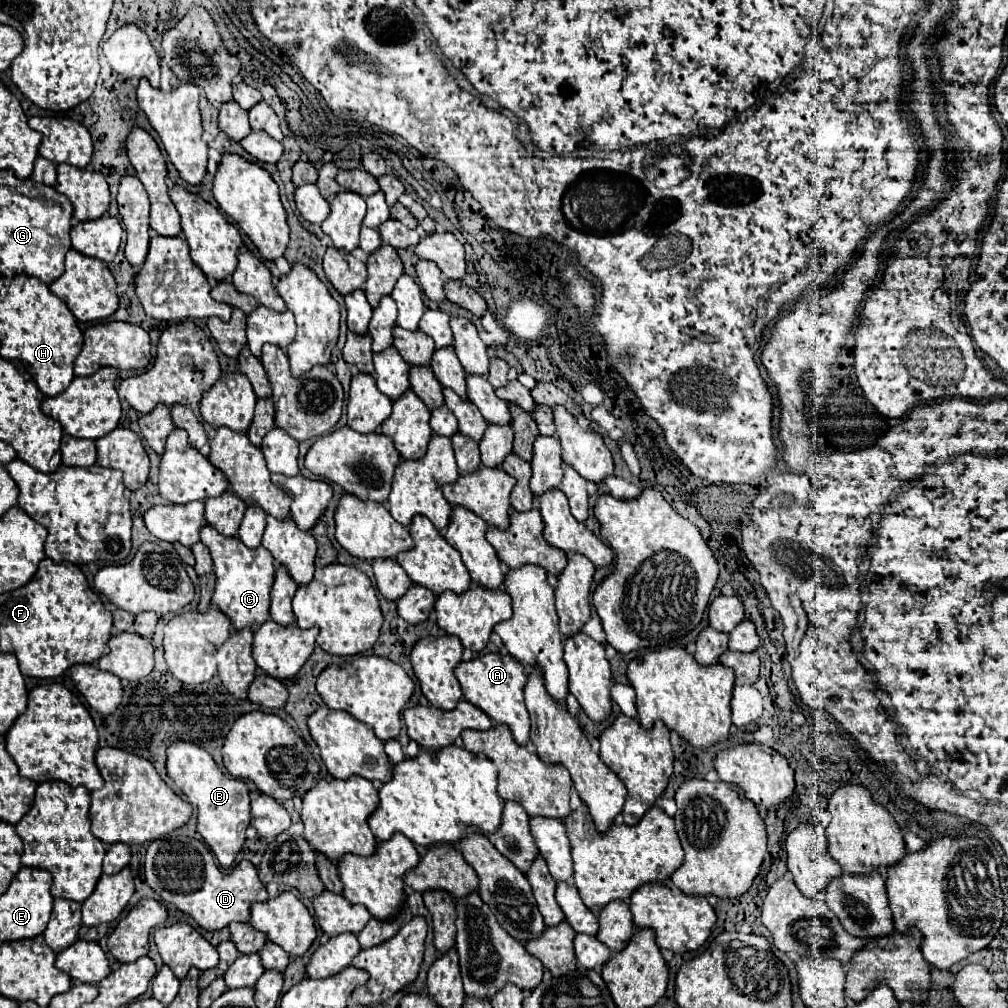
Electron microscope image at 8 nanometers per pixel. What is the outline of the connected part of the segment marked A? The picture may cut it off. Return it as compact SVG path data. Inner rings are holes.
M488 653L488 655L476 657L472 661L462 661L454 669L454 675L462 687L466 701L470 701L474 707L482 709L496 723L506 725L512 731L512 737L518 745L528 745L530 715L524 705L524 685L526 685L528 677L520 663L516 663L510 655Z

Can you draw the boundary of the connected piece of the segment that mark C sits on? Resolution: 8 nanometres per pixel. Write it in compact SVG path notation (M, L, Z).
M208 525L202 529L200 539L214 559L216 589L212 595L212 605L232 621L236 631L266 623L270 619L270 589L276 573L270 551L264 547L248 549L238 537L224 537Z

